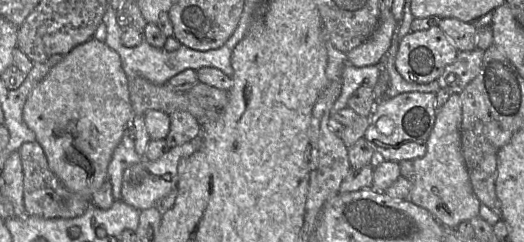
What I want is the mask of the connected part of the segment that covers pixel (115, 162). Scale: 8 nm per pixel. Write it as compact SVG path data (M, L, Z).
M126 129L121 142L113 152L108 167L108 180L112 184L115 200L122 201L121 187L125 170L127 167L139 163L142 159L136 152L134 139L129 137Z

